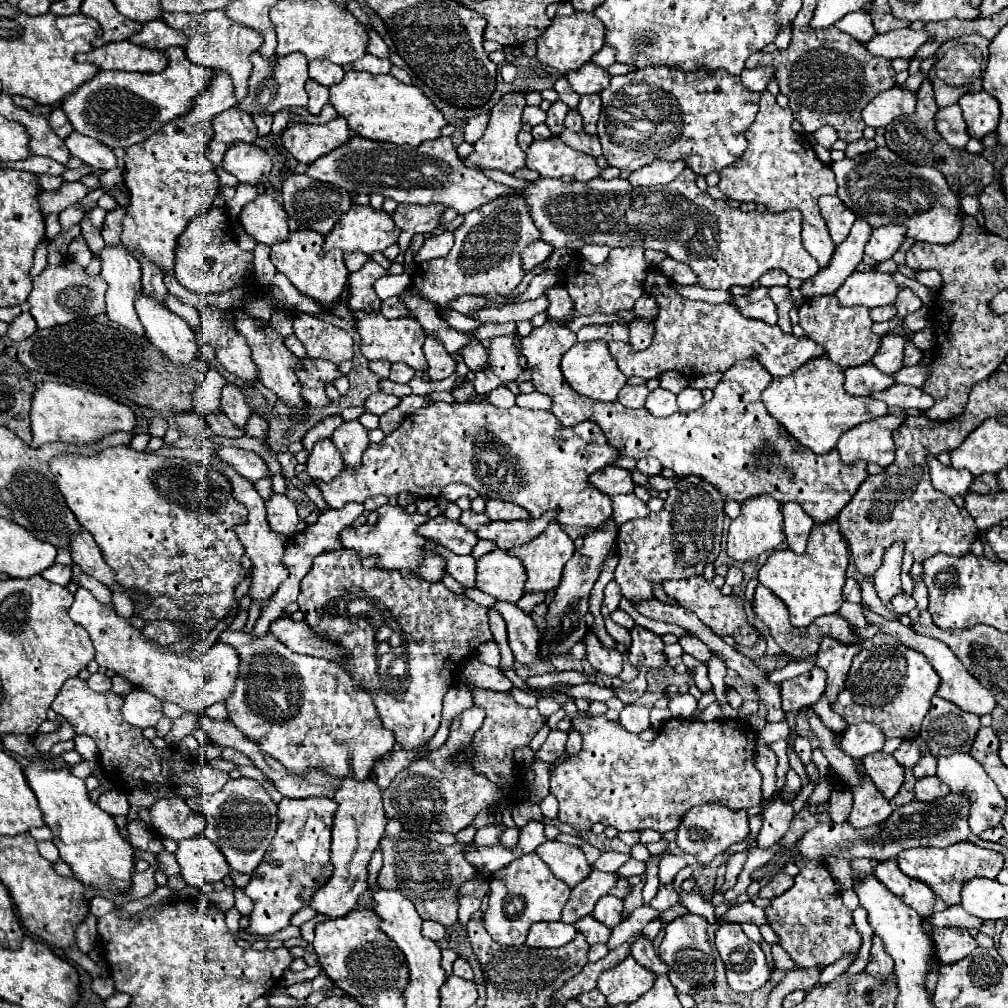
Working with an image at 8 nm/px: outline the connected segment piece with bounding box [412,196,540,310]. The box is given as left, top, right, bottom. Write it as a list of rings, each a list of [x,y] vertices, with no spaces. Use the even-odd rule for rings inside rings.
[[[504,196],[492,204],[484,204],[464,216],[460,228],[454,230],[456,242],[448,256],[422,262],[414,270],[412,288],[434,302],[438,310],[446,308],[448,300],[462,294],[508,294],[524,278],[520,266],[520,252],[534,240],[540,240],[540,230],[534,226],[528,206],[520,196]]]

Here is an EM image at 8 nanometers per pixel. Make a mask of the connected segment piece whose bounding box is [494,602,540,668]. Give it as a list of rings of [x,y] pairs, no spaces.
[[[498,602],[494,610],[498,610],[508,624],[508,644],[516,662],[526,668],[534,666],[540,660],[540,632],[534,620],[516,604]]]

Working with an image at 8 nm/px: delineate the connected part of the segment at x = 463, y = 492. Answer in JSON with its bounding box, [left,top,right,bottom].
[442,484,476,502]

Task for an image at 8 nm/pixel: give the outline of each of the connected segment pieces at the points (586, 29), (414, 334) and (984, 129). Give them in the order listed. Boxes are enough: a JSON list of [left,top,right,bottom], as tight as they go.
[[538,12,604,74],[354,312,426,370],[958,90,1000,138]]

